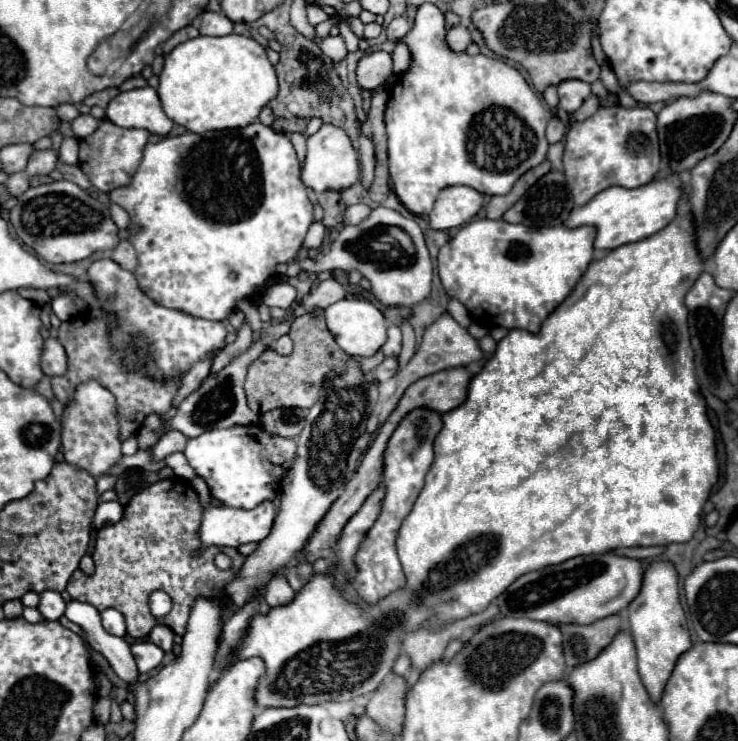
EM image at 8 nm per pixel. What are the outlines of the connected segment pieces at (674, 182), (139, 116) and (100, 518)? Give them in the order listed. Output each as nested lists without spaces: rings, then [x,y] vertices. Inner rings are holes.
[[[677,175],[661,179],[661,181],[651,181],[637,189],[611,187],[611,189],[605,189],[599,195],[595,195],[583,207],[573,209],[569,213],[565,225],[569,229],[577,229],[583,225],[595,227],[597,229],[597,237],[593,243],[595,249],[609,251],[609,249],[617,249],[627,243],[637,243],[637,241],[649,239],[655,233],[663,231],[663,227],[667,227],[675,219],[677,203],[681,197],[681,187],[683,187],[683,181]]]
[[[153,87],[119,93],[107,107],[107,119],[119,127],[147,129],[151,135],[169,135],[173,121],[163,113],[161,101]]]
[[[117,501],[99,503],[99,507],[97,507],[97,511],[95,511],[95,517],[93,517],[91,527],[93,527],[93,529],[107,527],[107,525],[117,523],[121,517],[123,517],[123,507],[121,507]]]

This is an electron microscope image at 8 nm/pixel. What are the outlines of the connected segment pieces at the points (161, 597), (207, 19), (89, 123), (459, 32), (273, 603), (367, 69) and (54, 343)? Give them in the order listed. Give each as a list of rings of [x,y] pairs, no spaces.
[[[155,591],[151,597],[149,597],[149,607],[151,607],[151,613],[155,617],[165,617],[169,611],[171,611],[171,599],[167,597],[167,593],[163,591]]]
[[[203,11],[191,25],[193,25],[201,35],[211,35],[211,37],[221,37],[221,35],[233,33],[233,23],[231,23],[223,13]]]
[[[79,115],[77,119],[71,121],[71,127],[73,127],[73,133],[83,139],[83,137],[89,137],[91,133],[95,133],[95,129],[99,127],[99,119],[95,119],[93,115]]]
[[[453,27],[447,31],[447,45],[453,53],[465,51],[469,47],[469,43],[471,43],[471,37],[465,27]]]
[[[277,573],[269,585],[265,587],[265,599],[269,603],[269,607],[277,607],[277,605],[287,605],[291,603],[291,599],[295,597],[295,591],[291,589],[291,585],[287,583],[287,579]]]
[[[371,51],[357,65],[357,81],[363,89],[377,89],[393,75],[391,55],[385,51]]]
[[[45,339],[43,353],[41,353],[41,369],[45,375],[63,375],[67,369],[67,355],[63,345],[57,339]]]

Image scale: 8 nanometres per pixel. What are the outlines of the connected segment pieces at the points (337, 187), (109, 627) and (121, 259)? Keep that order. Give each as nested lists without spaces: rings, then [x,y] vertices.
[[[321,125],[321,129],[307,137],[307,157],[301,167],[301,181],[315,193],[323,191],[343,191],[359,179],[359,159],[347,133],[335,129],[335,125]]]
[[[105,609],[101,611],[101,619],[103,619],[103,627],[107,633],[123,637],[125,635],[125,619],[117,609]]]
[[[121,241],[121,243],[109,253],[109,257],[111,257],[115,263],[119,263],[123,269],[127,269],[127,271],[133,271],[133,269],[137,267],[137,257],[135,257],[135,251],[131,249],[131,243],[129,243],[129,241]]]

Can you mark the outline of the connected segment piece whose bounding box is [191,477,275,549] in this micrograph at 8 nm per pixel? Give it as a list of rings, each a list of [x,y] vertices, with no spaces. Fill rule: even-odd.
[[[195,477],[191,481],[195,493],[197,493],[197,499],[203,507],[203,521],[201,521],[201,527],[199,527],[199,537],[201,537],[201,543],[203,547],[233,547],[237,549],[239,545],[243,543],[259,543],[263,541],[271,527],[273,527],[273,519],[275,519],[275,505],[271,501],[265,501],[263,505],[255,507],[255,509],[231,509],[231,507],[215,507],[211,503],[211,495],[209,495],[209,489],[205,485],[205,481],[201,477]]]

